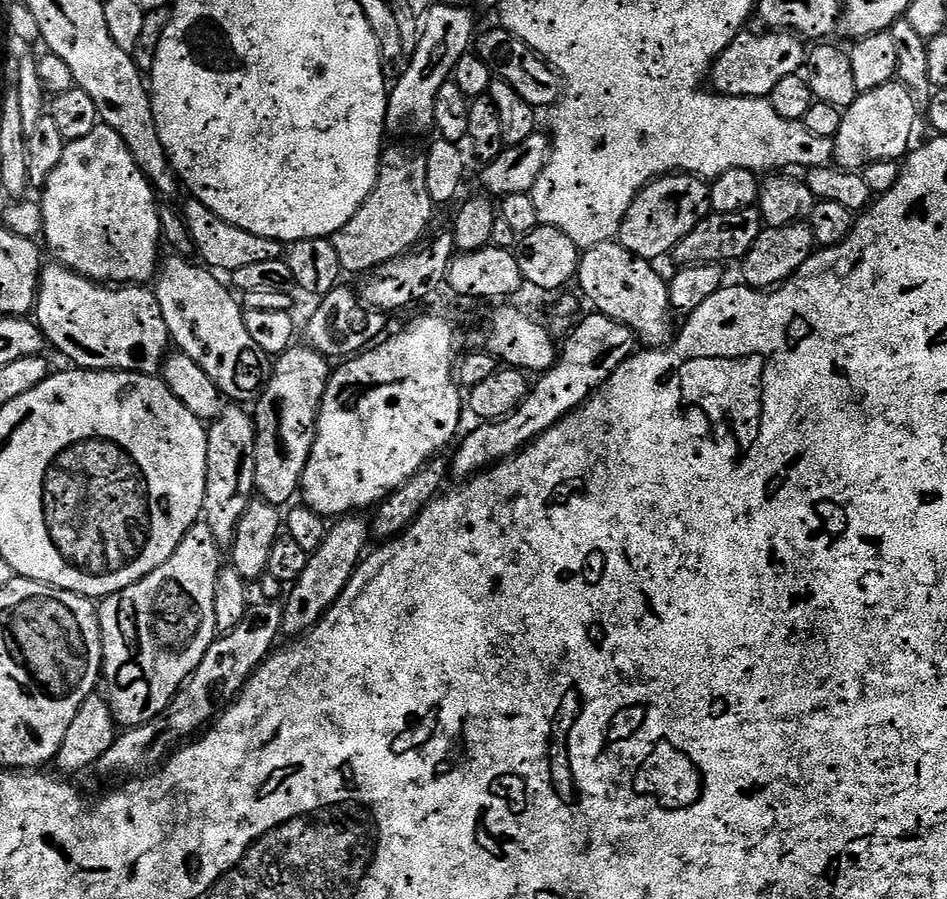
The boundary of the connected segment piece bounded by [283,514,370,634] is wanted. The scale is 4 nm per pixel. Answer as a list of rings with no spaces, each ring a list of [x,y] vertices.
[[[349,514],[341,516],[329,527],[324,541],[318,545],[315,552],[308,558],[306,570],[296,583],[291,585],[288,602],[284,607],[283,631],[303,634],[308,629],[314,627],[324,613],[327,612],[331,604],[334,603],[344,593],[350,578],[355,574],[356,567],[360,565],[362,557],[365,555],[368,540],[370,541],[370,524],[367,519],[363,520],[363,515]]]

